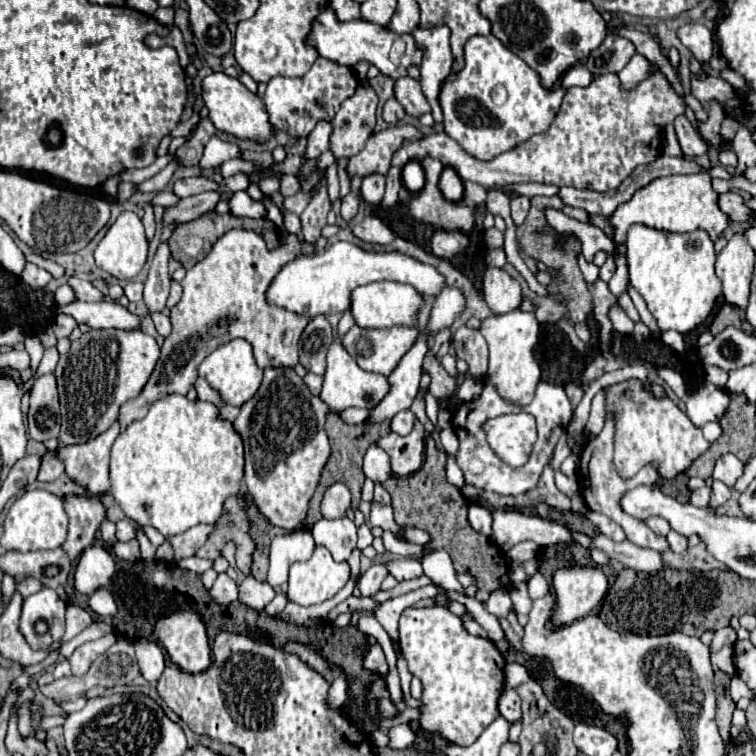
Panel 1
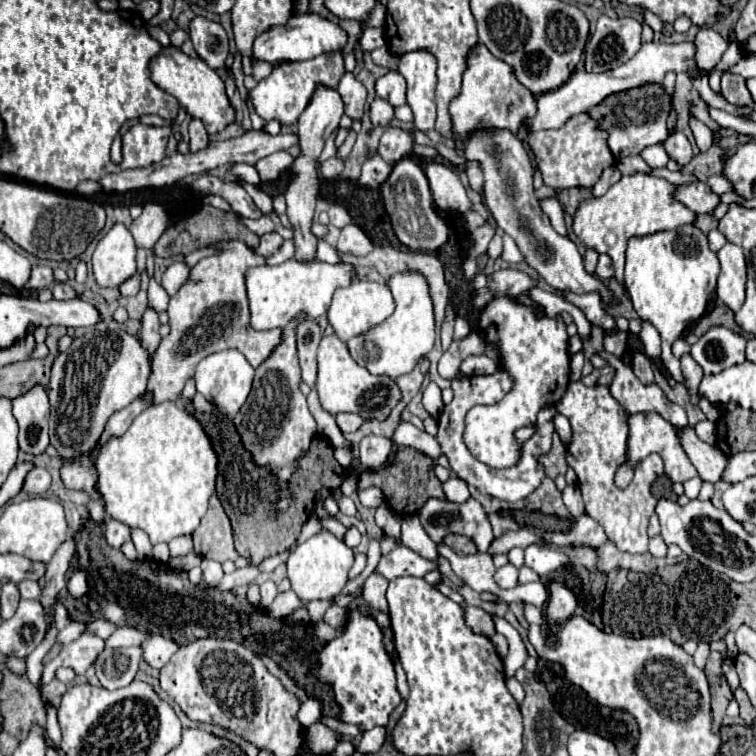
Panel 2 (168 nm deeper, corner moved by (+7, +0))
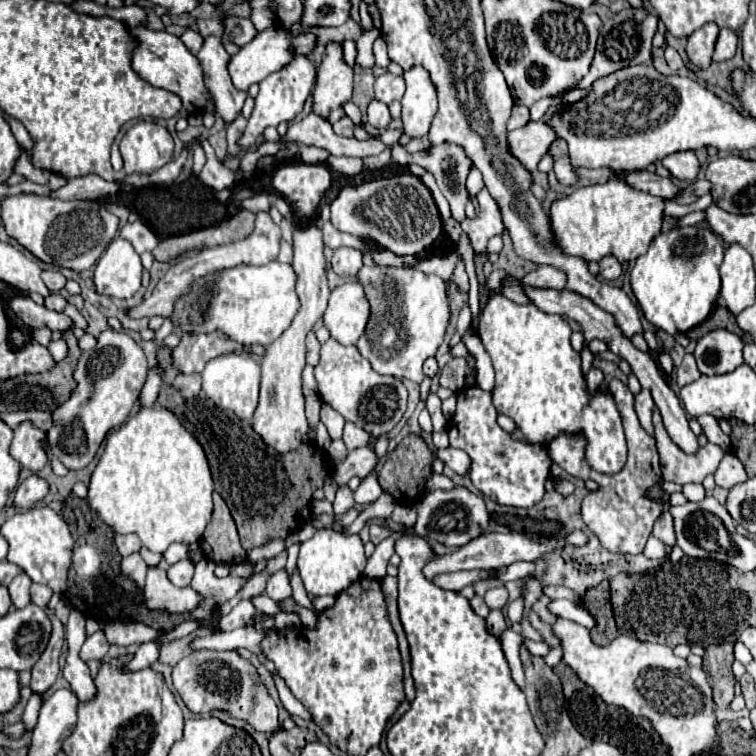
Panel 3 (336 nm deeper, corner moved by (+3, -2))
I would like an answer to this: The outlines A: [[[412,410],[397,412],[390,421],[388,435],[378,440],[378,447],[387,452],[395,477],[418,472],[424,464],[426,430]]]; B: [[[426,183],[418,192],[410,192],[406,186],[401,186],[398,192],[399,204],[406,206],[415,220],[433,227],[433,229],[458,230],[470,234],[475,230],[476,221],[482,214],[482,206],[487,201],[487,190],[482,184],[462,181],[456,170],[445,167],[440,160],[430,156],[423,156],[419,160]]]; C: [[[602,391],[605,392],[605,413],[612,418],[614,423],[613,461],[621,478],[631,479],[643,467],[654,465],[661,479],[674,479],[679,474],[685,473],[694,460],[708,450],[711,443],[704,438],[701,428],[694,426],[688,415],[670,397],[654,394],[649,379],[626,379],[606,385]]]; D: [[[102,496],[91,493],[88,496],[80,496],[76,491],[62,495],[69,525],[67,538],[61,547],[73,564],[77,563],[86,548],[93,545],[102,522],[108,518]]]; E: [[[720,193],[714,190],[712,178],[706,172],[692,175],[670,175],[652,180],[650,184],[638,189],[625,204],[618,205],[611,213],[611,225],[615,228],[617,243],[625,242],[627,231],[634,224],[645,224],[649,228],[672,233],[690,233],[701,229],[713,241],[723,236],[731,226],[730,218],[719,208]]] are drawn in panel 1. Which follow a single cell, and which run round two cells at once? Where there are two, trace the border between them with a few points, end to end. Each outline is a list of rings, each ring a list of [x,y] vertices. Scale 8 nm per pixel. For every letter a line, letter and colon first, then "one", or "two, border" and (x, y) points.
A: two, border (416, 419), (411, 429), (403, 435), (390, 431)
B: two, border (444, 166), (439, 174), (437, 186), (447, 199), (455, 201), (461, 197), (463, 181)
C: one
D: one
E: one

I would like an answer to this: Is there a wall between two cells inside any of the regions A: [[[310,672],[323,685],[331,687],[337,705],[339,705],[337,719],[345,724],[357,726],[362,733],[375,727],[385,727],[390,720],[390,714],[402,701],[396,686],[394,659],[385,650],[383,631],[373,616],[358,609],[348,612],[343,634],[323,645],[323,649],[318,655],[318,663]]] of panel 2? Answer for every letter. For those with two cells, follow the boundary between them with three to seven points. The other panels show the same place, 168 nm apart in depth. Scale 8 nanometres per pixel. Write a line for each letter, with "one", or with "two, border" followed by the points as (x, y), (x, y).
A: one

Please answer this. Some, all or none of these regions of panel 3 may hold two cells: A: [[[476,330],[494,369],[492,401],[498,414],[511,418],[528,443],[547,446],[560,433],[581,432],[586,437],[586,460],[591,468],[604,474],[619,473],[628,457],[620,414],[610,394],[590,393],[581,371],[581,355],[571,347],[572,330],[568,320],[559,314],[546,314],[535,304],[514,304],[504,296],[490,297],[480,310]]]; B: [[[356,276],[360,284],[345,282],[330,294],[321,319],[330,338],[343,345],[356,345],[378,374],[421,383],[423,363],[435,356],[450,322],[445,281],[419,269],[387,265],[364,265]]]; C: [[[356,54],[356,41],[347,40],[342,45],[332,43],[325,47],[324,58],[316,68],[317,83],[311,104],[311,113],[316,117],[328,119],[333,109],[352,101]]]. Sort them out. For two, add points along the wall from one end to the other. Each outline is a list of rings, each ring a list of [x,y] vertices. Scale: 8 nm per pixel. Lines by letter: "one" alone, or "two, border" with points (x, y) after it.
A: one
B: two, border (360, 284), (370, 304), (370, 316), (364, 331), (356, 341), (356, 345)
C: two, border (342, 45), (342, 59), (349, 66), (353, 67)

